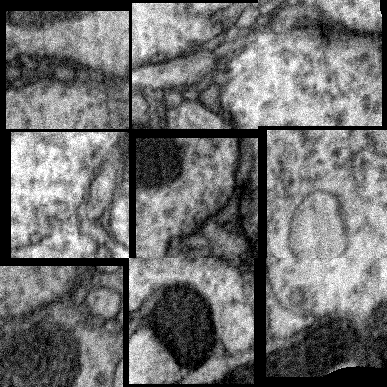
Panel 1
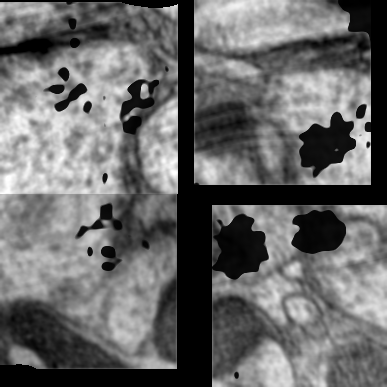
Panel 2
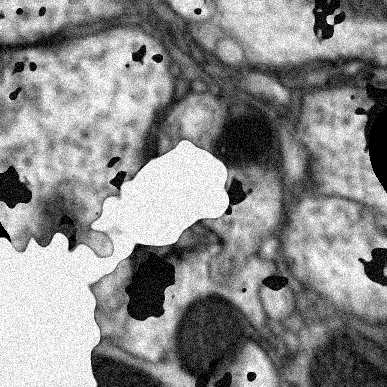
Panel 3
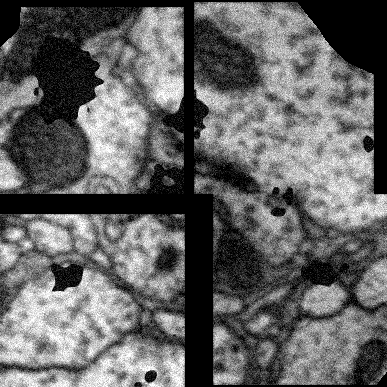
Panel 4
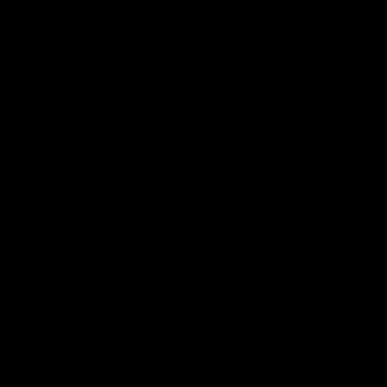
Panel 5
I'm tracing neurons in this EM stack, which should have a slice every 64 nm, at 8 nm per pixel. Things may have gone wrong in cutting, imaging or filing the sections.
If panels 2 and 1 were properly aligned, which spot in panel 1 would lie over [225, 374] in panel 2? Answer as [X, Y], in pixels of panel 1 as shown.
[185, 370]

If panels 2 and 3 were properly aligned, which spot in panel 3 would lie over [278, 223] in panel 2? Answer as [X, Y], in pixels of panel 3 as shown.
[260, 204]

